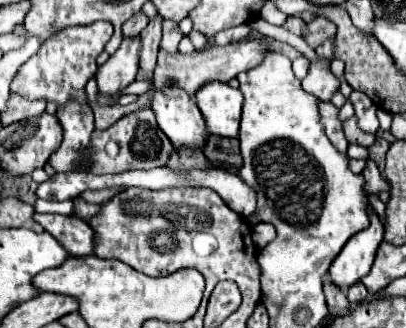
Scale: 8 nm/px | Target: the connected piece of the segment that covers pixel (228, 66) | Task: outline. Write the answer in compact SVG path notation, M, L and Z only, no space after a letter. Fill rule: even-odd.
M256 39L254 41L232 43L232 45L226 45L226 47L212 45L212 47L204 49L204 51L196 51L192 55L182 55L182 53L168 55L168 53L162 53L162 49L160 49L158 65L154 69L154 87L160 91L160 89L164 89L164 85L178 85L186 93L190 93L190 97L194 97L198 93L196 89L204 87L208 81L226 83L232 77L236 77L238 73L256 67L264 59L264 53L268 49L270 47L266 47L262 41L256 41Z

